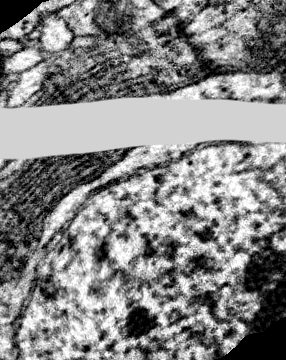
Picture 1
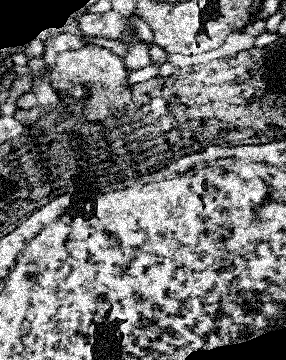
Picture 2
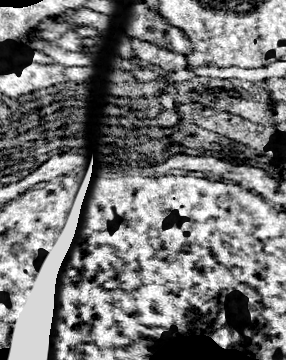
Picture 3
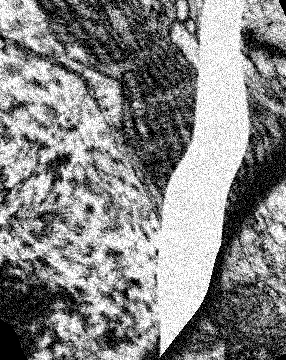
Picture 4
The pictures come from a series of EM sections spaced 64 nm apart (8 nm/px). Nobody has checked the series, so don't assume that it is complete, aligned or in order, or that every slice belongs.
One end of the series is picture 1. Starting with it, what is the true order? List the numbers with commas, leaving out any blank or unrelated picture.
1, 4, 3, 2

